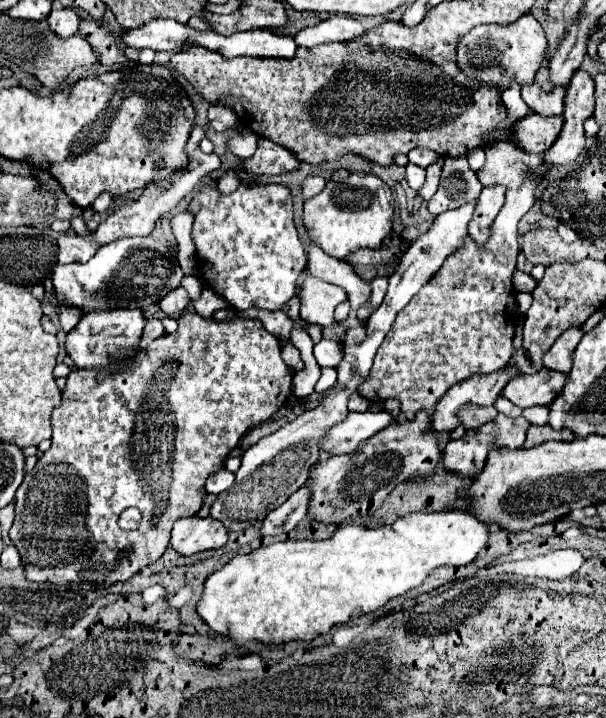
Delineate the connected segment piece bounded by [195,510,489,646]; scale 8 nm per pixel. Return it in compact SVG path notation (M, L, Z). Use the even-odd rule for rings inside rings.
M447 510L447 512L431 512L431 514L407 514L403 518L399 518L395 524L391 526L383 526L383 528L377 528L377 530L371 530L371 528L363 528L363 526L343 526L339 528L329 540L283 540L283 542L275 542L275 544L269 544L269 546L261 546L245 556L235 556L231 558L221 570L217 570L215 574L211 574L207 580L205 580L205 586L203 586L203 594L197 602L197 614L203 622L207 622L207 626L219 634L219 636L227 636L229 640L235 642L235 646L243 646L245 642L249 640L257 640L265 646L273 646L273 644L285 644L285 642L291 642L291 640L305 640L305 642L311 642L317 634L327 634L333 626L337 624L345 624L349 620L355 620L363 614L369 614L377 608L381 608L387 600L395 598L395 596L401 596L403 592L411 590L411 588L417 588L421 586L421 582L427 578L427 574L439 566L465 566L469 564L477 552L487 544L487 538L489 538L489 532L487 532L487 524L477 520L473 514L465 512L465 510Z

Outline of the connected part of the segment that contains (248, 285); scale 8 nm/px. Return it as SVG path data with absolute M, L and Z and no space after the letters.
M245 184L229 196L221 196L217 186L207 186L189 204L189 210L195 214L191 238L197 246L197 260L201 264L203 280L221 298L225 298L225 302L229 302L237 310L247 310L251 306L265 310L279 310L289 298L297 294L295 282L297 276L305 270L307 258L293 224L291 194L285 186Z

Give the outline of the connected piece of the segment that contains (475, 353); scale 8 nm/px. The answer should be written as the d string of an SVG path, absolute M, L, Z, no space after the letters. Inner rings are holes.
M493 142L489 148L485 148L485 154L487 162L477 172L479 182L483 186L499 184L507 190L507 202L495 218L489 244L485 248L477 248L473 240L465 240L465 248L461 248L461 252L457 252L453 260L447 260L439 268L439 272L435 272L435 276L421 288L421 292L413 296L413 300L397 314L393 328L387 332L385 342L377 350L367 380L359 388L359 394L371 402L397 398L401 402L401 412L405 414L405 418L413 418L417 410L439 402L453 384L459 384L461 380L467 380L475 374L489 374L503 368L513 354L511 340L517 324L517 302L513 296L515 292L511 276L515 272L515 260L519 254L517 222L535 204L537 186L547 176L551 164L545 160L543 154L525 154L505 142Z

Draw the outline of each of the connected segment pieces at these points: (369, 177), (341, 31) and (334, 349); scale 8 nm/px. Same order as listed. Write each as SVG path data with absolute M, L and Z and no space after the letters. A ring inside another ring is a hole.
M353 172L345 186L343 182L329 180L325 188L305 200L303 206L303 226L309 238L321 246L321 250L335 258L345 258L349 252L359 248L379 248L385 236L391 232L393 222L393 202L391 190L373 174Z
M333 14L331 18L319 22L317 26L309 26L295 36L295 42L305 48L313 48L319 44L331 42L351 42L365 34L363 24L357 18L345 14Z
M323 338L319 344L315 344L313 354L315 354L315 360L317 360L319 366L335 368L341 362L341 358L343 358L343 346L337 344L335 340Z

